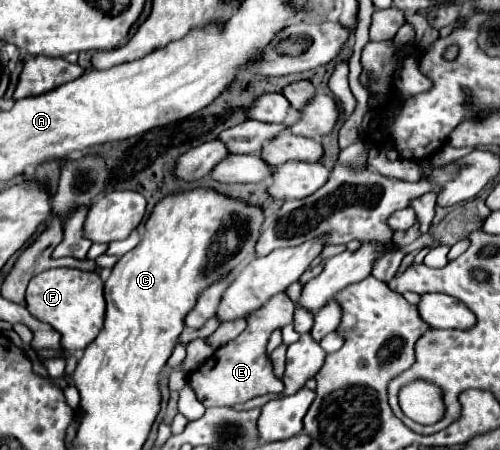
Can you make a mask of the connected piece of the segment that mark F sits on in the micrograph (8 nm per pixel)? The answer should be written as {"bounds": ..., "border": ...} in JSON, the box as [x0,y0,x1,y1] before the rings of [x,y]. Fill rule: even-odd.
{"bounds":[25,269,105,351],"border":[[[47,269],[35,275],[25,291],[27,311],[41,323],[49,323],[61,335],[65,351],[83,351],[101,331],[105,319],[103,281],[91,271]]]}

